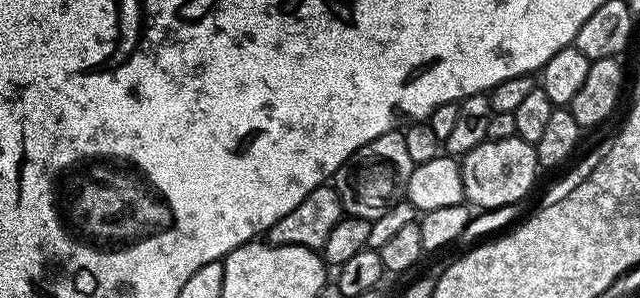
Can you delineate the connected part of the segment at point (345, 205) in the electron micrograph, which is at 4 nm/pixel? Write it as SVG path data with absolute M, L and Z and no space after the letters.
M391 129L368 141L368 145L360 148L351 159L345 160L332 176L332 185L338 191L343 212L355 219L373 221L380 217L392 204L405 196L414 167L412 157L408 157L408 149L404 146L401 130Z

